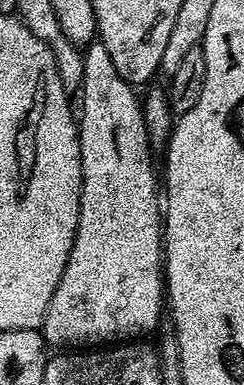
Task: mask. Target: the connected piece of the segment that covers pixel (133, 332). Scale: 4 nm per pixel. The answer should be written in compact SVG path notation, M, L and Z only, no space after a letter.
M95 40L92 41L91 47L86 47L83 50L83 89L81 91L81 97L83 97L83 115L80 113L77 118L77 125L79 128L79 151L81 152L81 168L83 169L83 191L79 197L79 223L77 224L77 232L75 233L75 239L73 240L73 248L69 252L69 260L65 264L65 272L61 276L61 280L57 284L57 288L53 292L53 296L49 300L49 308L45 312L45 320L41 327L41 333L43 341L47 343L51 348L103 348L108 344L123 344L128 340L139 340L147 334L155 325L159 322L159 317L164 317L165 314L165 247L163 244L163 228L161 225L161 182L155 179L155 166L151 163L151 153L153 153L153 147L151 145L150 138L147 137L147 129L145 128L145 120L143 119L143 108L141 105L140 95L135 95L136 87L132 83L126 82L121 76L121 72L117 72L117 68L113 68L113 60L109 57L109 52L105 52L103 43Z

